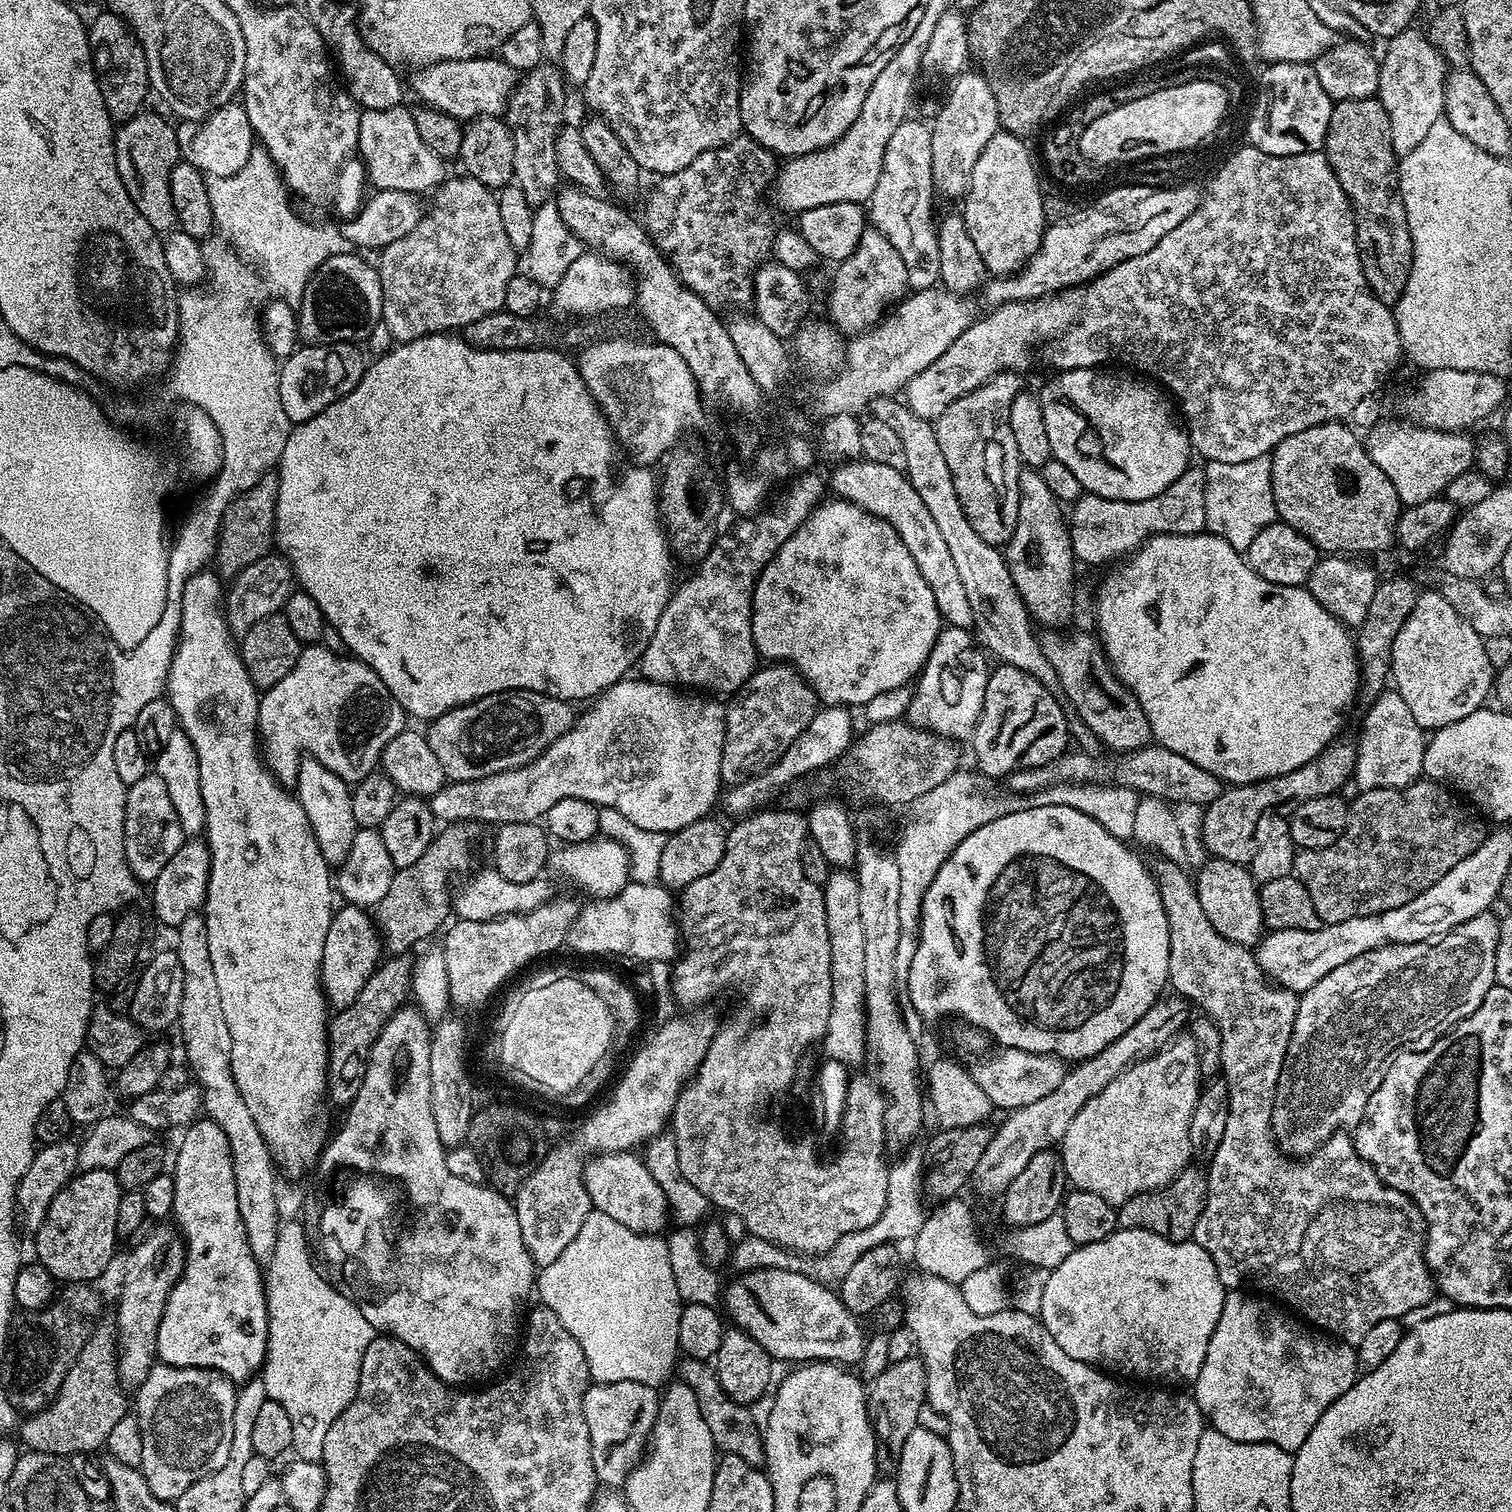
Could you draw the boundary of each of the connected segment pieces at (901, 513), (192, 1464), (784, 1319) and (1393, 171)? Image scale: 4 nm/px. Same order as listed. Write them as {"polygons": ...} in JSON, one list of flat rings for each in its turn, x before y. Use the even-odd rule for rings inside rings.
{"polygons":[[[856,458,851,462,844,462,840,469,830,476,830,486,836,490,835,495,842,500,848,500,882,518,906,542,906,550,910,550,910,558,918,565,922,578,926,578,926,586,934,590,934,602,938,602,941,617,951,627,971,629,974,613,970,600,966,594,966,587,962,584,961,575,958,574,956,563,950,555,949,547,934,522,933,515,926,508,914,486,909,482,903,471,880,462],[857,459,857,460,856,460],[856,460,856,461,855,461],[852,463,853,464,848,464]],[[159,1362,152,1365,146,1382,135,1389,134,1415,142,1434,139,1469,158,1498,175,1502,194,1482,226,1466,230,1438,234,1438,237,1391,233,1381,209,1368,179,1368]],[[792,1266,783,1268,758,1268,743,1273,722,1292,722,1302,728,1307,732,1320,739,1331,750,1334,762,1350,766,1350,773,1361,792,1362,835,1362,841,1366,856,1366,864,1357,866,1333,860,1329,861,1321,840,1301,839,1295,826,1283,811,1276,795,1272]],[[1373,97,1335,101,1322,151,1327,156,1342,190,1346,190,1348,201,1352,203,1352,210,1356,214,1356,241,1366,282,1382,303,1395,306,1402,290,1406,290,1406,282,1410,278,1412,239,1410,226,1406,222,1406,206,1400,193,1398,157,1392,141,1390,114,1386,114,1386,106,1382,106,1380,99]]]}

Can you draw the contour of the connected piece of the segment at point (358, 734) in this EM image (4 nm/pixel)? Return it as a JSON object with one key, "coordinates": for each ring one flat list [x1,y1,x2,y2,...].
{"coordinates":[[323,643,314,644,305,647,301,651,298,662,294,666,294,670,290,670,290,674,286,674,286,678,282,678,282,682,278,682,273,688,267,689,260,697,260,709,258,710,258,740,262,745,262,756,266,761,271,773,285,786,295,785,296,774,298,771,298,763,296,764,296,748,305,748,311,759,322,762,322,766,326,766,328,770,334,770,334,774,338,774,338,778,342,778,349,786,355,786,360,780,366,778,372,772,377,771,378,765,381,763,381,756,386,750,393,738,406,728,406,713,404,707,396,701,394,694,390,694,388,687,382,682,382,678,378,678,376,671,368,664,363,664,361,660,353,658,351,655,336,656,336,652,332,648,324,648]]}

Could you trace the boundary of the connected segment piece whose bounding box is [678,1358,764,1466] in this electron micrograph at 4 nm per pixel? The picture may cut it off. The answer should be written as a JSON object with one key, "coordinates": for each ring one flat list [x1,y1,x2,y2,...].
{"coordinates":[[681,1359,678,1364,678,1376,683,1383,688,1384,690,1390,698,1398,698,1406,702,1410,702,1418,706,1418,706,1426,710,1426,710,1434,714,1438,717,1449,729,1456,737,1456,746,1462,760,1466,764,1463,764,1437,761,1425,751,1416,745,1405,734,1402,718,1382,711,1363,703,1360]]}

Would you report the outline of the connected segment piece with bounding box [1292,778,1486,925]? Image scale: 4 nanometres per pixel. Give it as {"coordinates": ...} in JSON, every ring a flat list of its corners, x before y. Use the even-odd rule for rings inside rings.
{"coordinates":[[1427,778,1416,780,1405,788,1363,790,1350,802,1348,824,1341,837,1324,849,1299,849,1292,871,1310,893,1321,925,1340,924,1355,916,1377,916,1386,910,1406,906,1406,902,1418,898,1422,890,1430,890,1434,882,1450,874,1462,858,1470,858,1470,854,1478,850,1486,828,1476,821,1475,814,1455,791]]}

